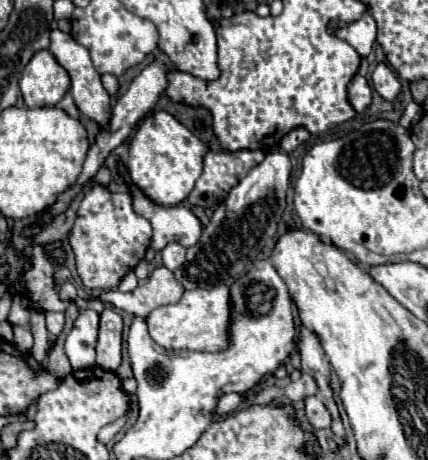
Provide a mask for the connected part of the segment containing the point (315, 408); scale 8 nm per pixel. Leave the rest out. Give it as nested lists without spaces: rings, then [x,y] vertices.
[[[319,397],[305,399],[305,415],[315,429],[327,429],[331,425],[331,415]]]

